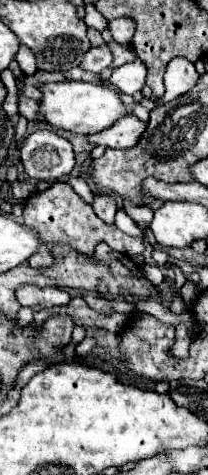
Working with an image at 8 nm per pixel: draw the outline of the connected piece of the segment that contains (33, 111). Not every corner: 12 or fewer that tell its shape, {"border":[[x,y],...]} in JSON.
{"border":[[16,78],[19,114],[37,121],[39,102],[22,95],[22,79]]}

